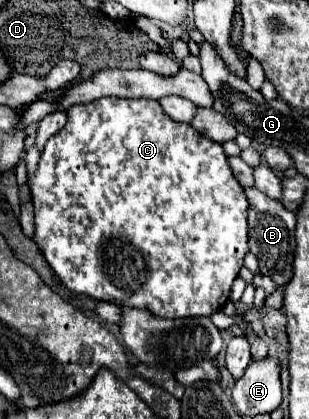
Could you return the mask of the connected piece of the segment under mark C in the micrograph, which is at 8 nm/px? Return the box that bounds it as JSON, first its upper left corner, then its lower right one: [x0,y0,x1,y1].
[32,97,248,319]

